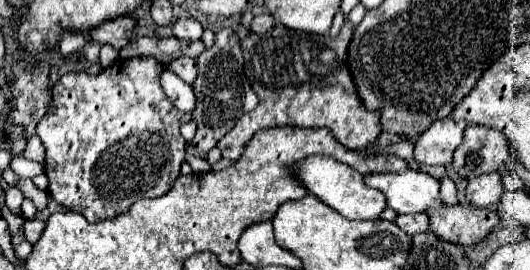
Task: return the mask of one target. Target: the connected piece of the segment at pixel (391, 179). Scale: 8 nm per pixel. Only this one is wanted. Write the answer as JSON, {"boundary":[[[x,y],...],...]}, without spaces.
{"boundary":[[[419,170],[365,174],[365,184],[383,192],[397,214],[415,214],[441,206],[439,180]]]}

